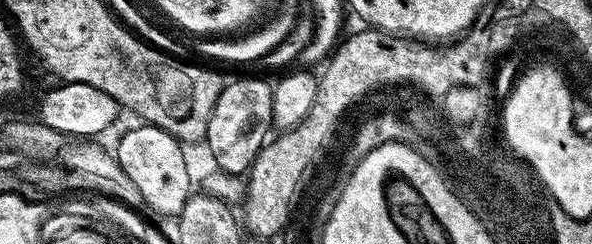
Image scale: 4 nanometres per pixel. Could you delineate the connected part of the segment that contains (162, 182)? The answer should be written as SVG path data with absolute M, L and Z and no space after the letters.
M147 123L137 124L137 129L132 129L114 148L116 162L126 171L131 182L138 187L141 192L140 201L148 204L156 213L161 213L164 217L175 218L183 211L190 194L193 192L192 177L188 174L188 161L184 158L181 142L171 137L165 129L160 129L156 125Z

